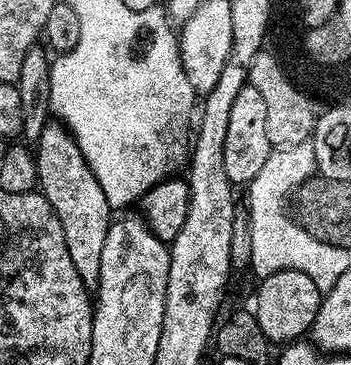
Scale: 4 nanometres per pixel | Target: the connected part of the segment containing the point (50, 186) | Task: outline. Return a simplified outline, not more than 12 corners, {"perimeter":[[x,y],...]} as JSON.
{"perimeter":[[45,124],[37,187],[96,288],[111,208],[73,134]]}

